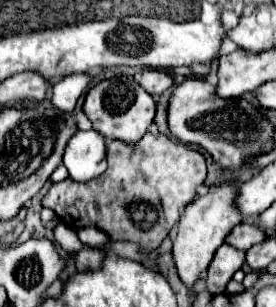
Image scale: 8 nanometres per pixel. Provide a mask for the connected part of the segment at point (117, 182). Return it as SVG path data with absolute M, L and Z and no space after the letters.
M146 133L138 143L108 141L108 169L100 177L94 177L88 183L76 183L72 179L54 183L46 193L46 197L42 199L42 205L50 207L60 217L60 221L74 231L84 227L98 227L104 233L108 233L112 241L134 241L144 251L152 251L158 249L162 239L166 239L168 231L178 225L182 209L192 199L196 199L198 187L204 181L206 181L206 163L198 151L188 149L182 143L174 143L162 133L158 135Z

